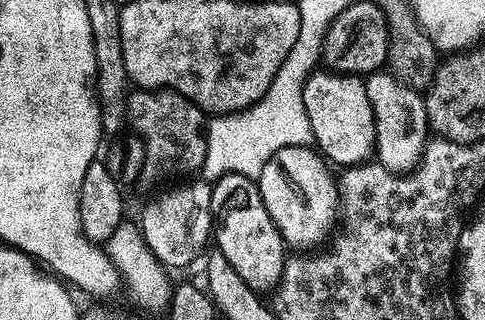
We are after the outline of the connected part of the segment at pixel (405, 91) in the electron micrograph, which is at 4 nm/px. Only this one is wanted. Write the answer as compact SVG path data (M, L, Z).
M390 70L370 73L363 80L365 94L369 94L369 106L373 106L375 123L375 151L378 163L390 172L406 174L419 165L429 139L427 101L424 93L398 80Z

